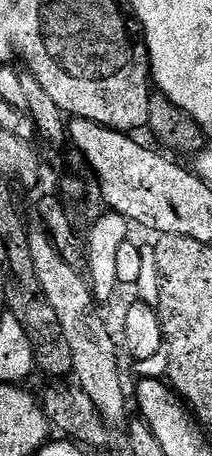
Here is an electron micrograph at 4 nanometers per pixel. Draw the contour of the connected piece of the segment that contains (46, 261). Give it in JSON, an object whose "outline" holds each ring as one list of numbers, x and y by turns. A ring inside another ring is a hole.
{"outline":[[31,232,30,250,32,251,32,267,36,267,36,275,40,279,42,293,52,307,52,311,56,311,56,319,60,319,60,327,64,331,64,339,68,339,68,347,72,347,73,380,82,388,84,395,88,395,88,399,92,399,96,411,106,420,107,425,117,427,117,425,123,424,122,426,125,426,128,416,126,417,126,389,122,386,122,369,118,366,120,345,119,342,118,345,114,342,114,337,110,334,105,319,98,314,99,306,95,302,94,291,89,280,83,274,82,277,78,274,79,270,70,264,64,256,63,250,52,240,49,232]]}

